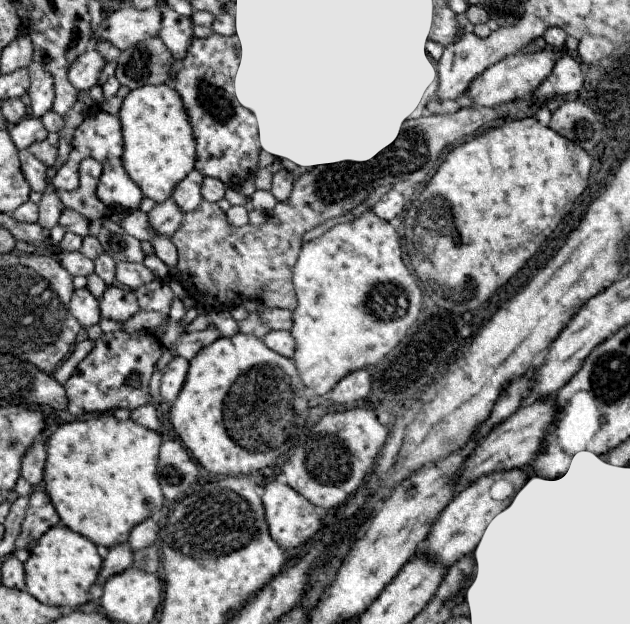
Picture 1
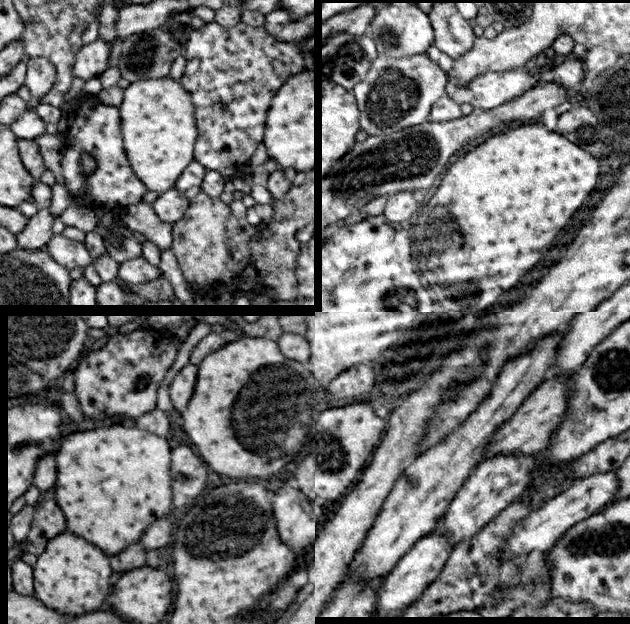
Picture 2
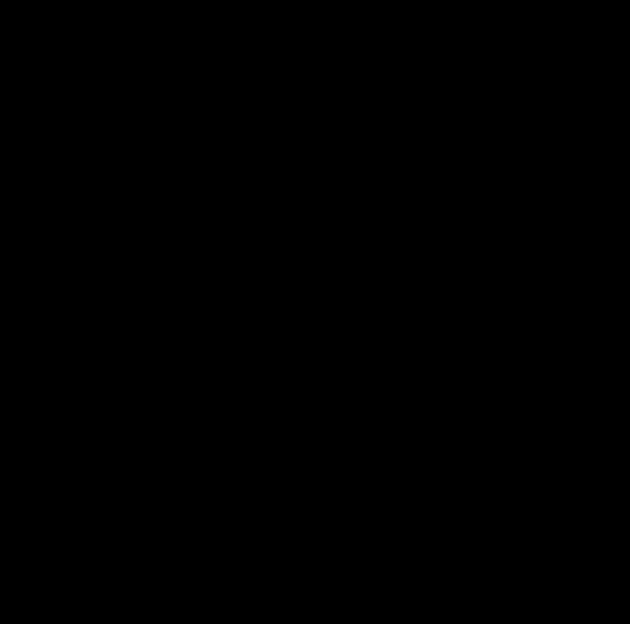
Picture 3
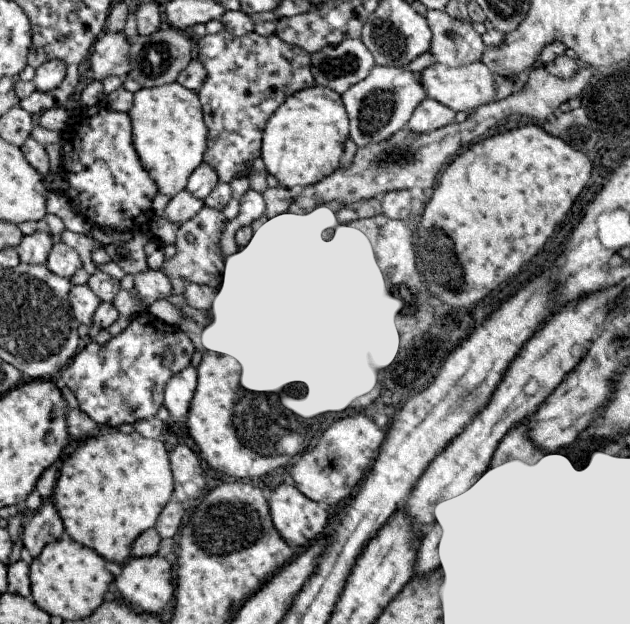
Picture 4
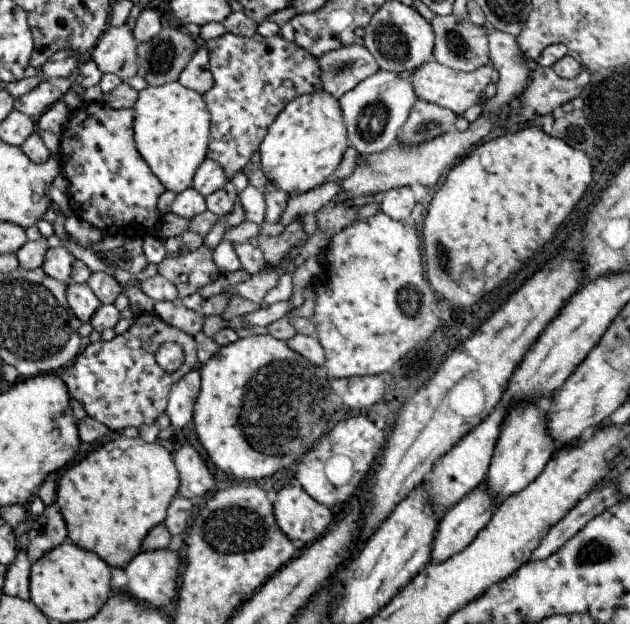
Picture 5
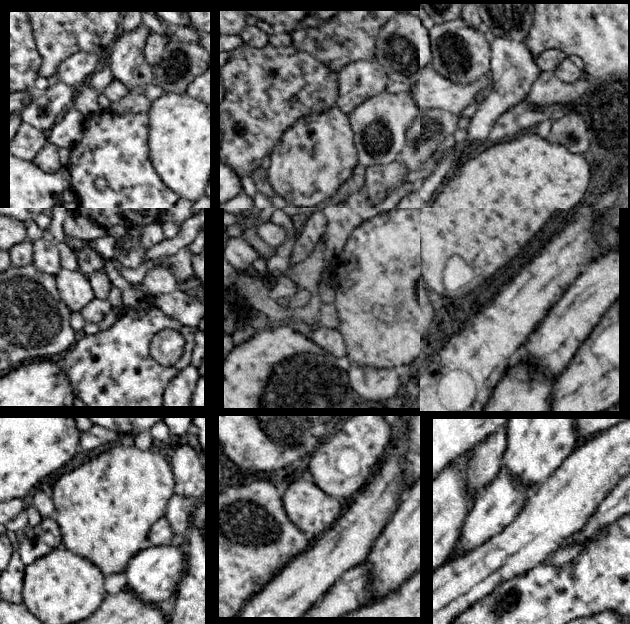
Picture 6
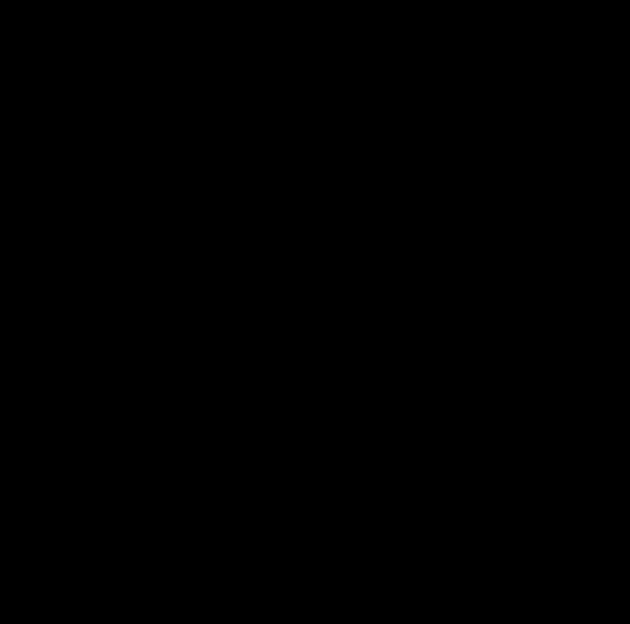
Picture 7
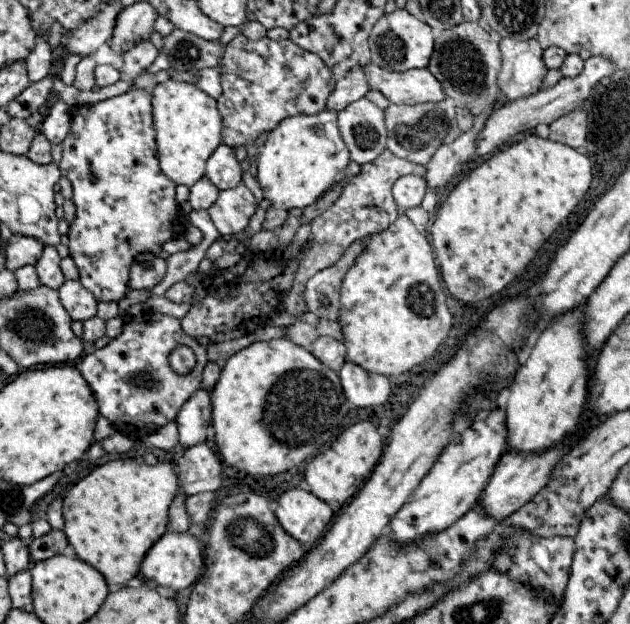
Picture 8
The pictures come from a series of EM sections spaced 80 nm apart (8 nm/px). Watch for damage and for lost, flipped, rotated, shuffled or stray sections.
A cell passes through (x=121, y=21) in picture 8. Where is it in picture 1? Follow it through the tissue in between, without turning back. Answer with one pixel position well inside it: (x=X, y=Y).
(x=83, y=74)

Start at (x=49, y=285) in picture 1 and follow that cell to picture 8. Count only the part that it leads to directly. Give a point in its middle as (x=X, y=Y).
(x=32, y=327)

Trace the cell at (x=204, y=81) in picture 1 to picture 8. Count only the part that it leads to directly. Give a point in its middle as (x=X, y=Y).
(x=264, y=81)

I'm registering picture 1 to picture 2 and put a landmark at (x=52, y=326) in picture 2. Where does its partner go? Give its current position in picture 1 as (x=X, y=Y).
(x=45, y=323)

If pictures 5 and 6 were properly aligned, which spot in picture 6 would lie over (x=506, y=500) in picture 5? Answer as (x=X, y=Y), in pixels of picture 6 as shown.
(x=519, y=502)

